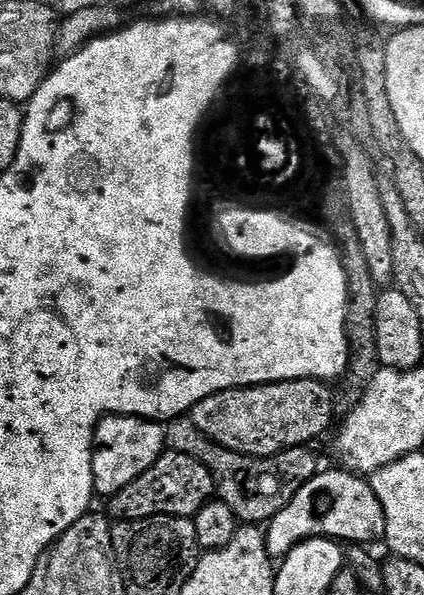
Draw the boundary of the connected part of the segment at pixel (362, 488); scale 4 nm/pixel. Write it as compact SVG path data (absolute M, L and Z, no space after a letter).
M320 470L315 477L287 503L266 525L267 553L273 558L288 556L306 540L326 538L336 542L351 540L355 546L371 546L374 540L383 540L385 516L375 491L362 475L346 470Z

